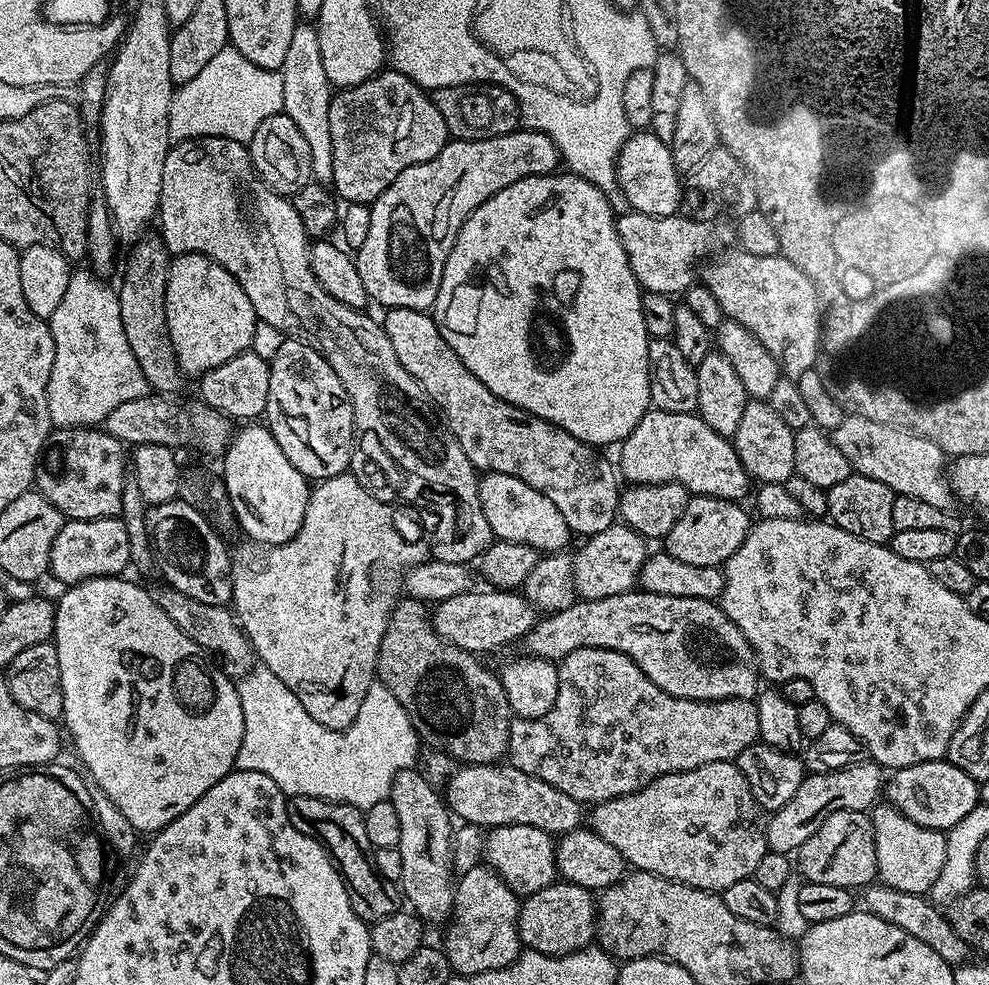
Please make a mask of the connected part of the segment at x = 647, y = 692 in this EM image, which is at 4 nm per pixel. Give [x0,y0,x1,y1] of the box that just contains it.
[507,648,760,806]

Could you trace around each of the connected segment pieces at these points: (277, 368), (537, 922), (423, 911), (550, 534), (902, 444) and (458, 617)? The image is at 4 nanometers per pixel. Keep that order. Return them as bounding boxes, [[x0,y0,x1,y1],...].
[[266,338,354,482],[516,882,596,956],[388,767,454,925],[478,472,570,554],[830,414,953,508],[431,590,538,654]]

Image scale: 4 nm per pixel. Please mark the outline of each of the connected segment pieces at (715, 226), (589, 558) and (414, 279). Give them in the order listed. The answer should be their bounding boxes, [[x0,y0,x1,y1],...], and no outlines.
[[616,210,737,297],[572,522,650,600],[354,130,561,312]]

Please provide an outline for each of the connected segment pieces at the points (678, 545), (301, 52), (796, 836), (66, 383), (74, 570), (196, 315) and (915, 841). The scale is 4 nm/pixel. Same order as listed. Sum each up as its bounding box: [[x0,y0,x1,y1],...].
[[663,495,750,568],[279,23,334,185],[764,758,886,853],[48,324,150,428],[50,518,130,586],[166,252,257,378],[871,802,947,896]]

